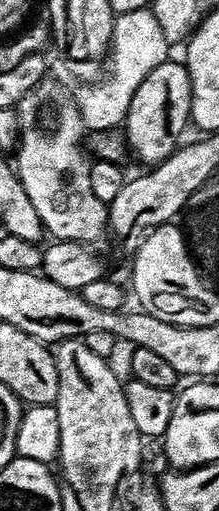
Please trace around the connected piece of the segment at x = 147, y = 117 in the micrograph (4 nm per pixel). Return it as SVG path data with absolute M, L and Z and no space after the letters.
M180 59L164 60L139 85L139 90L131 98L131 106L125 115L123 136L130 153L134 152L145 166L156 166L167 159L179 147L177 139L190 123L191 78L189 70Z

